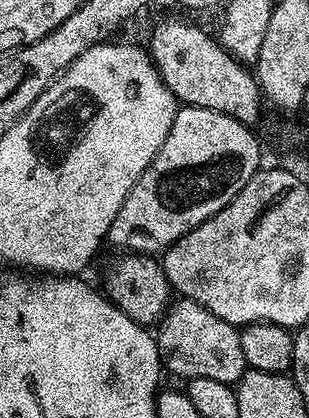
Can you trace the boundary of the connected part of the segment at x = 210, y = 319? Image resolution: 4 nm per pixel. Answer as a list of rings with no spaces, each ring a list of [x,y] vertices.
[[[173,299],[154,335],[163,367],[173,376],[215,378],[217,382],[235,385],[246,371],[237,325],[227,324],[193,300]]]

